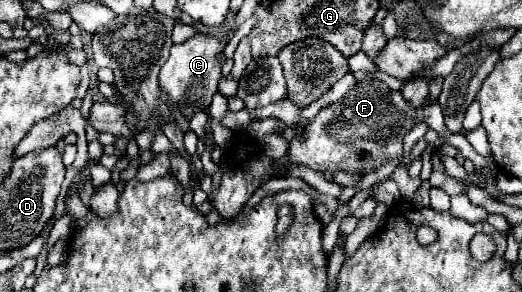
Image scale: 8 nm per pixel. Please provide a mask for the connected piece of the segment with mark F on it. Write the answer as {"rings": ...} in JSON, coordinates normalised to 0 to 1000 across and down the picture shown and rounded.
{"rings":[[[699,271],[684,284],[669,318],[611,380],[611,394],[588,428],[580,455],[580,483],[565,469],[557,483],[557,524],[554,545],[538,545],[542,572],[565,565],[588,565],[600,586],[665,586],[665,592],[707,592],[726,579],[745,545],[761,545],[772,524],[772,469],[787,435],[799,421],[814,421],[826,442],[839,452],[854,493],[875,507],[891,545],[898,545],[910,568],[910,586],[933,582],[950,603],[956,572],[943,538],[925,538],[895,483],[887,455],[866,459],[851,421],[845,366],[837,353],[810,360],[803,373],[791,373],[764,312],[749,312],[734,277],[726,271]]]}

